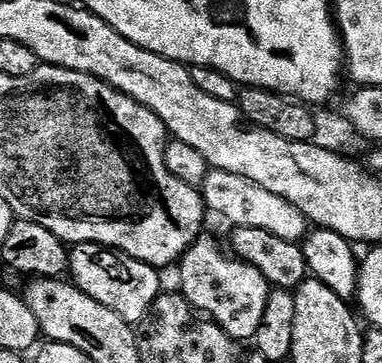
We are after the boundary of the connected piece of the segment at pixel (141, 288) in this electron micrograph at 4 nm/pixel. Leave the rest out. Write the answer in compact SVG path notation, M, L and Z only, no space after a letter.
M80 242L70 247L69 274L79 289L105 304L105 308L113 308L121 320L132 324L138 324L145 317L161 293L160 271L156 267L129 256L124 250L98 246L96 242Z

